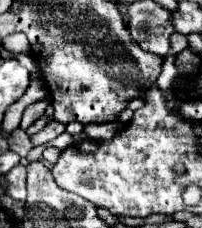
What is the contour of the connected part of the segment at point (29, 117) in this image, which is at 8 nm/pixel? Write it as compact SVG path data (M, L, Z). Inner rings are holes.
M40 100L40 102L30 104L30 106L24 110L24 116L22 116L22 124L20 124L20 128L26 130L32 122L36 122L36 120L44 114L46 106L48 106L48 100Z

